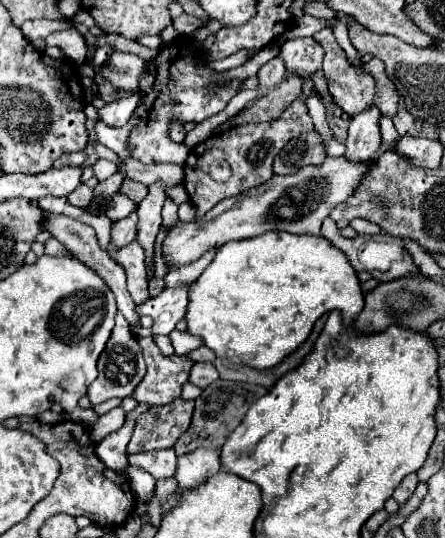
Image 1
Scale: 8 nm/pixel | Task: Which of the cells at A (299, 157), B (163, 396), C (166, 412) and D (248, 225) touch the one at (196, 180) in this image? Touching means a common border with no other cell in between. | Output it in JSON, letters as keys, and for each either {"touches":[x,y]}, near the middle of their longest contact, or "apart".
{"A":{"touches":[286,144]},"B":"apart","C":"apart","D":{"touches":[232,196]}}

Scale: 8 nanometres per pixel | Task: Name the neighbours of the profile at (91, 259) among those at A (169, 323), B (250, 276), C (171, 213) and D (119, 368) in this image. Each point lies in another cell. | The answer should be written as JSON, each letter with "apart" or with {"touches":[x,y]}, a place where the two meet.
{"A":{"touches":[137,311]},"B":"apart","C":"apart","D":{"touches":[125,318]}}

